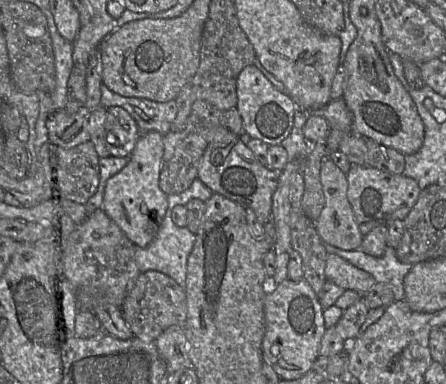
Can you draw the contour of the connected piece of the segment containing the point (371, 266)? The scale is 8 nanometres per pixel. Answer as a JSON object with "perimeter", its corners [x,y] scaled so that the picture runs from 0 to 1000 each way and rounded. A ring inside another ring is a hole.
{"perimeter":[[[726,633],[726,643],[735,661],[762,667],[798,698],[832,714],[843,734],[868,742],[886,784],[908,781],[904,734],[926,690],[897,682],[886,646],[868,641],[854,669],[839,669],[809,651],[774,654],[733,633]]]}

